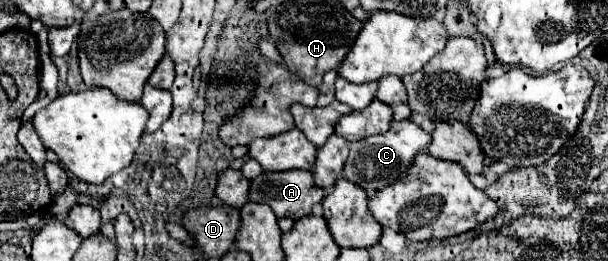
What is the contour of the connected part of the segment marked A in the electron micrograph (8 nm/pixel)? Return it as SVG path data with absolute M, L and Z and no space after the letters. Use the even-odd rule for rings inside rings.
M288 170L288 172L262 172L250 180L250 200L268 204L278 218L298 220L312 212L312 206L318 204L324 196L324 190L318 188L308 170Z

